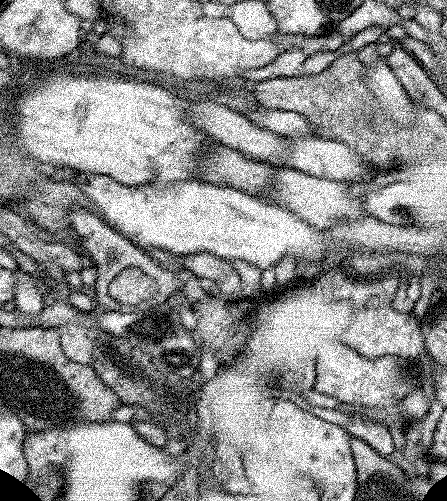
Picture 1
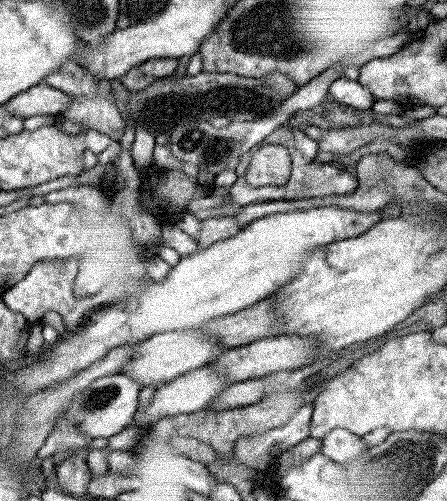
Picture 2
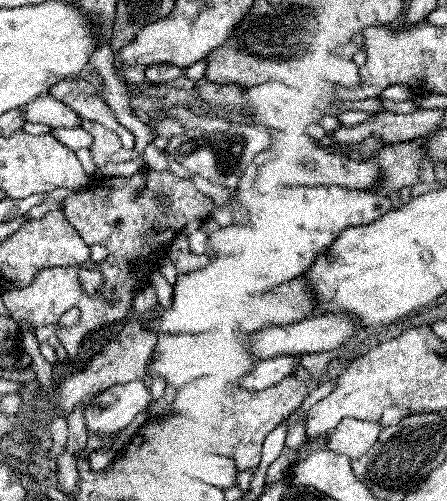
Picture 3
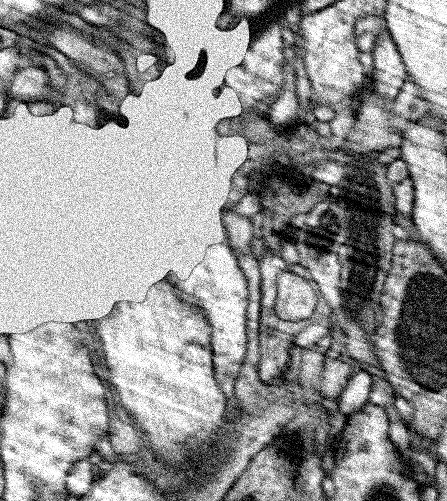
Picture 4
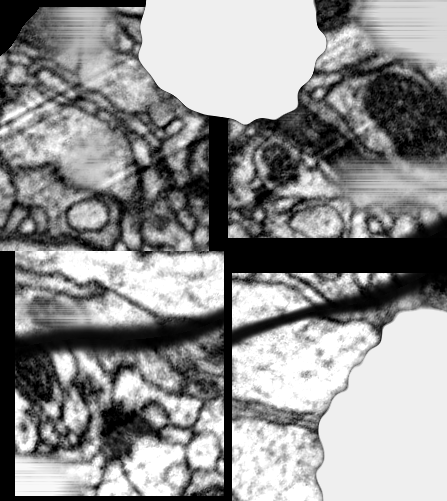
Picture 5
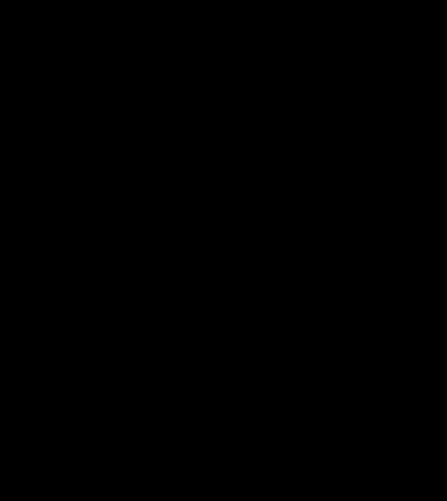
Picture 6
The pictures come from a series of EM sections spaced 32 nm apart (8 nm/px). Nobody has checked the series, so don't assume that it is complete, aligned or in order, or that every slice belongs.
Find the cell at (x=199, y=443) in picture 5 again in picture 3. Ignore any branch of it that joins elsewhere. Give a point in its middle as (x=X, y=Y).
(x=352, y=438)

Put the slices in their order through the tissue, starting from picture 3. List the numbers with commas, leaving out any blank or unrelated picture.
3, 1, 2, 4, 5

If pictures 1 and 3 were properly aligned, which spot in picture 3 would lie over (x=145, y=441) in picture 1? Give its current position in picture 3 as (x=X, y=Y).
(x=160, y=64)

